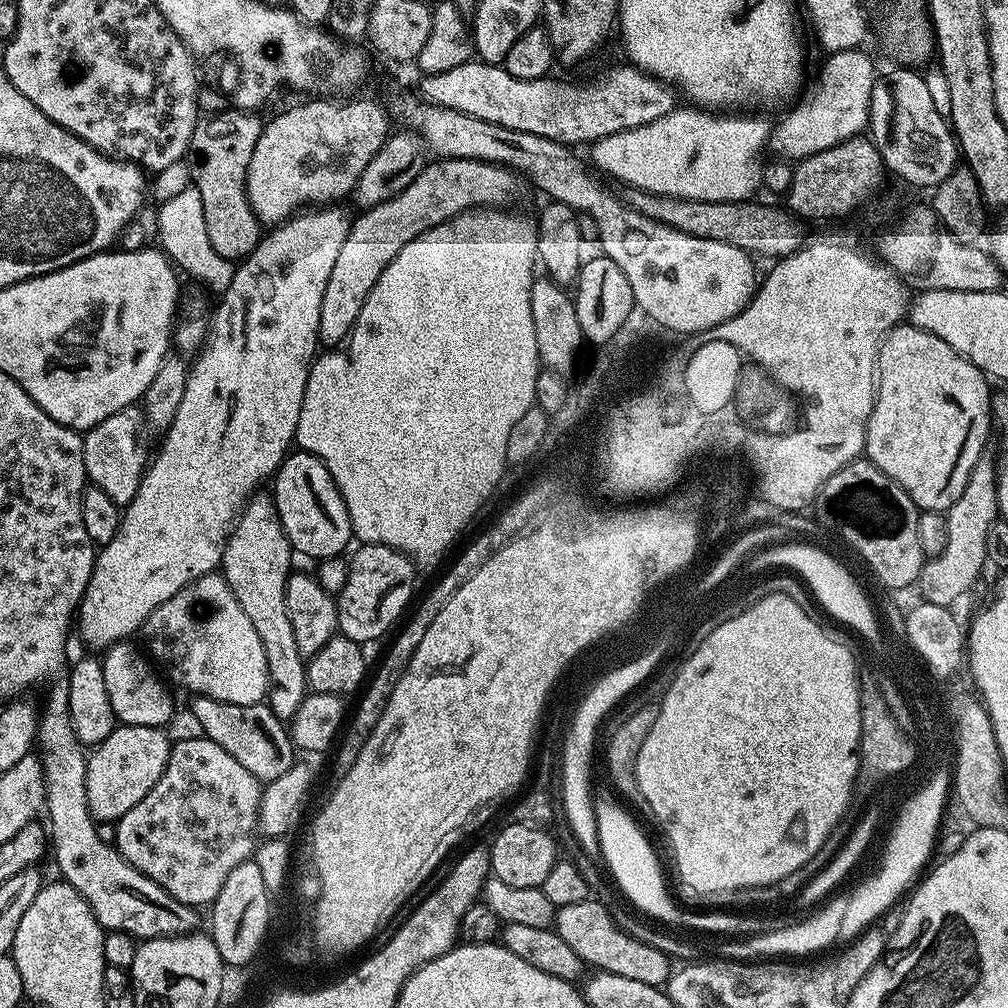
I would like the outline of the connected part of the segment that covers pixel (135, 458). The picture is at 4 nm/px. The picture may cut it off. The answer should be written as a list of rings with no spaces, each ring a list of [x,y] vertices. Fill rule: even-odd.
[[[125,410],[118,414],[110,414],[110,418],[106,418],[102,422],[98,422],[98,426],[87,429],[83,433],[84,437],[84,474],[87,483],[93,488],[102,490],[102,494],[106,494],[109,498],[114,498],[114,502],[121,506],[126,506],[134,498],[134,494],[140,485],[140,477],[142,475],[142,466],[140,468],[140,444],[136,438],[136,420],[138,424],[138,416],[135,411]]]

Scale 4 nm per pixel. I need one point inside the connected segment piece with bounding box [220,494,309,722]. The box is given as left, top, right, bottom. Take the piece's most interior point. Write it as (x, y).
(256, 559)

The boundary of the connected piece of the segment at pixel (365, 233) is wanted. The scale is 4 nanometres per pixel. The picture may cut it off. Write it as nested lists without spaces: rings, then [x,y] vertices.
[[[436,158],[425,163],[418,178],[414,178],[402,194],[375,204],[373,208],[363,209],[360,217],[351,221],[346,242],[342,242],[334,270],[330,270],[326,294],[322,294],[319,343],[340,346],[347,341],[378,278],[382,278],[382,272],[390,266],[390,262],[394,262],[398,250],[402,250],[406,242],[414,242],[414,238],[423,232],[428,232],[436,224],[445,224],[462,212],[479,206],[496,206],[499,200],[510,199],[516,188],[515,179],[517,177],[509,169],[498,164],[466,158]]]

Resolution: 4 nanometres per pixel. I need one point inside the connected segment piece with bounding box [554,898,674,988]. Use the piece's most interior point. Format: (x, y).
(587, 927)

